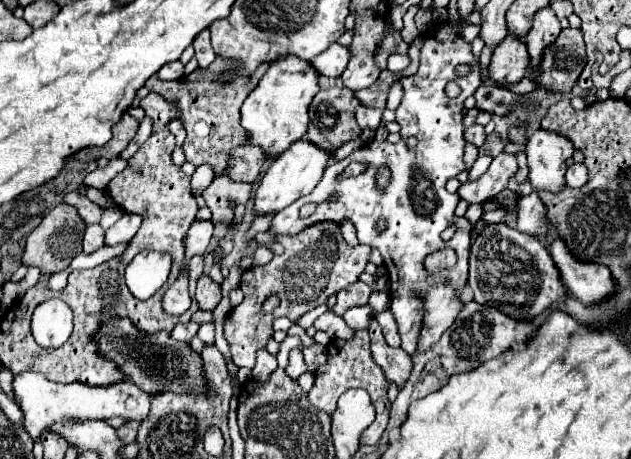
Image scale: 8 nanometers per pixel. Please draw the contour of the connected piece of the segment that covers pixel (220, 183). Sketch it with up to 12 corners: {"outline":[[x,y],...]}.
{"outline":[[217,176],[201,194],[215,224],[231,224],[237,204],[250,199],[252,185]]}

